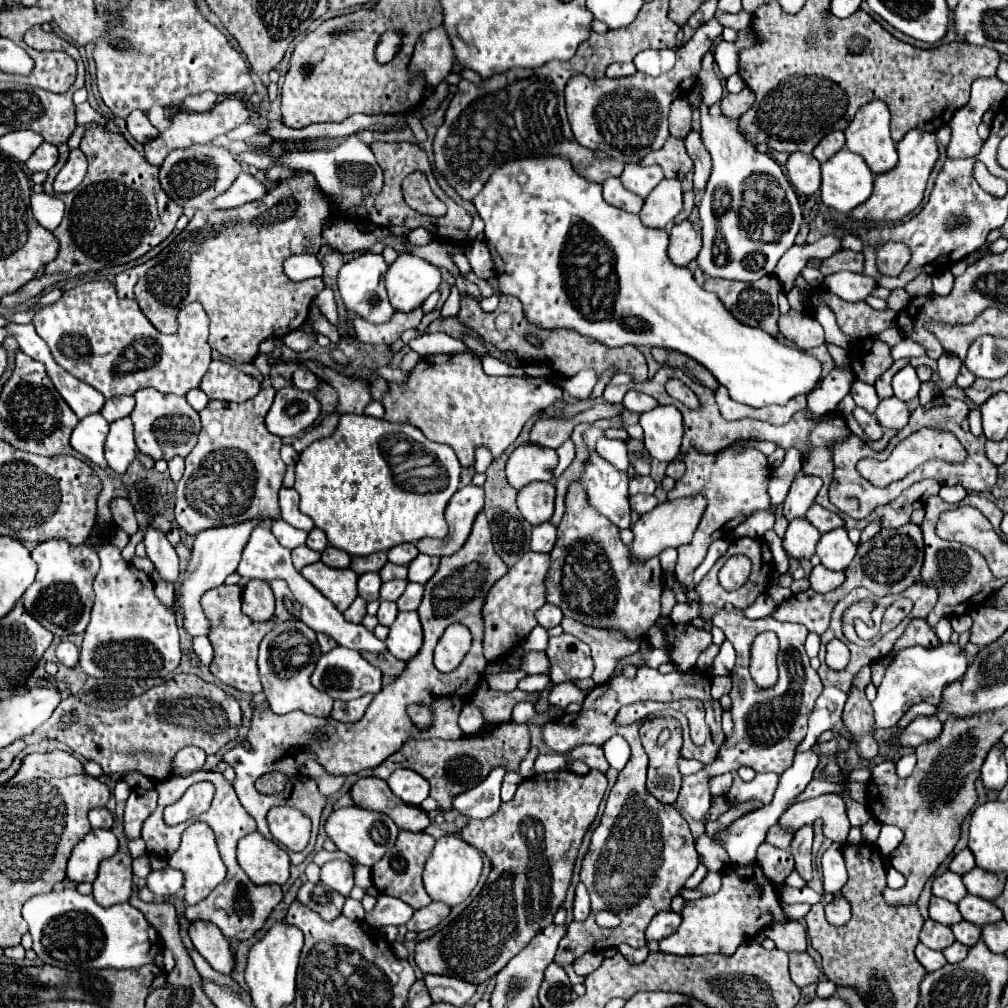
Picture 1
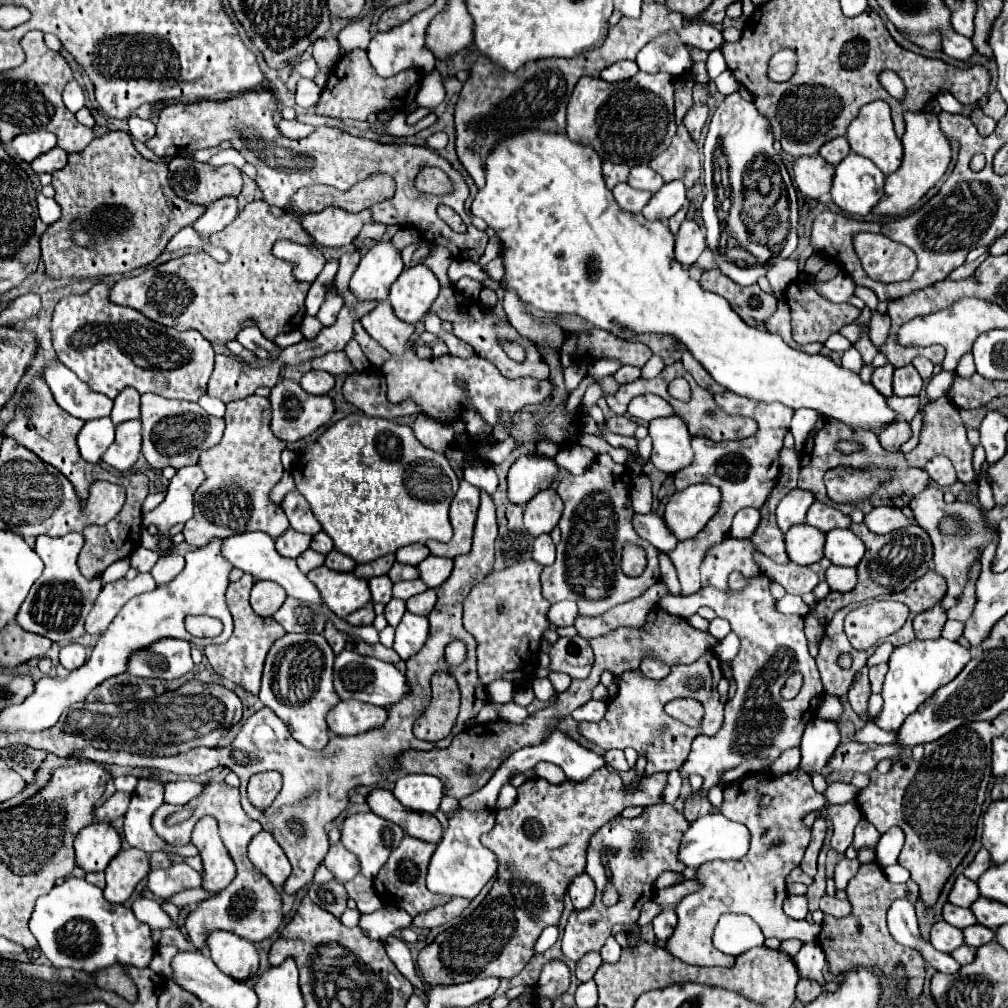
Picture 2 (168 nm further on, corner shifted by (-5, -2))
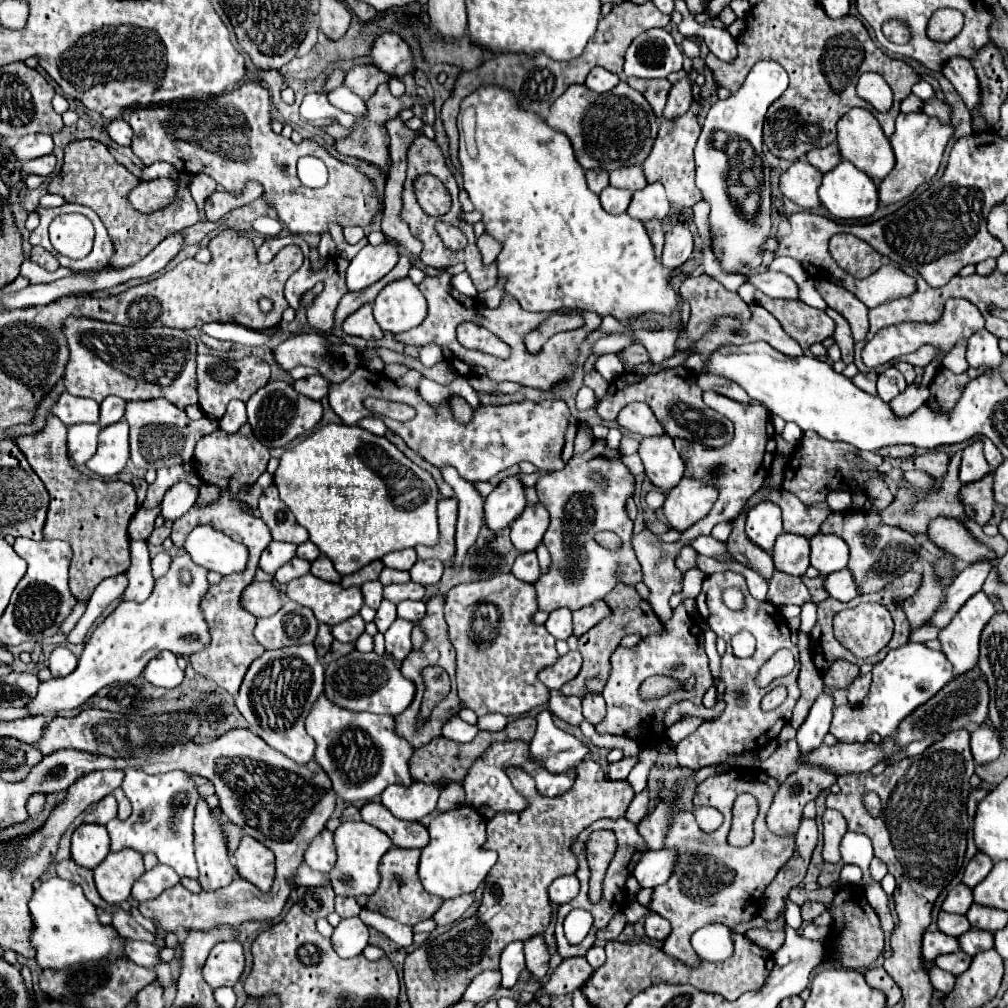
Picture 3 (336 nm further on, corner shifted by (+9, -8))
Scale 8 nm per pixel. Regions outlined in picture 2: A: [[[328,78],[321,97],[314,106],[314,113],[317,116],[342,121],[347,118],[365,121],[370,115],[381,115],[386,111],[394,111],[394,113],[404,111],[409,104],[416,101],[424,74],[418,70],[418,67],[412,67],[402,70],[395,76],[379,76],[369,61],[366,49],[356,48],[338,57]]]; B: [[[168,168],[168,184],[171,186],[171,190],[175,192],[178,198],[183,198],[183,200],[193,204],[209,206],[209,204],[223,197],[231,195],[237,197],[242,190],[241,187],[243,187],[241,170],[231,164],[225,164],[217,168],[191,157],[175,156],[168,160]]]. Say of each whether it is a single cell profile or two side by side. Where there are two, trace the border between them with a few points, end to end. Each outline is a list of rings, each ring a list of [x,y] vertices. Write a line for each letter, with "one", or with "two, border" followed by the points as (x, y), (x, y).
A: one
B: one

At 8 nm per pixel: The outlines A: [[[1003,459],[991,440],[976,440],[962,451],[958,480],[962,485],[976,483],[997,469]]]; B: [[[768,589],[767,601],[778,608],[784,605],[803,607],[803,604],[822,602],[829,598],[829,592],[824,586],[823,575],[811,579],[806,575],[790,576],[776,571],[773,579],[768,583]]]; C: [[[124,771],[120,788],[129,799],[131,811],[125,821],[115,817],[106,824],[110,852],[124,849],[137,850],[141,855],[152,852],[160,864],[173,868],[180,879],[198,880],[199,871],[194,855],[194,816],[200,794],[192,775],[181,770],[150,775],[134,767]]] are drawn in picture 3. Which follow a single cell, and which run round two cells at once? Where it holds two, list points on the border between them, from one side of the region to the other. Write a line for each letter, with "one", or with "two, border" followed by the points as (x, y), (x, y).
A: two, border (981, 440), (983, 459), (993, 469)
B: two, border (801, 577), (802, 583), (814, 602)
C: one

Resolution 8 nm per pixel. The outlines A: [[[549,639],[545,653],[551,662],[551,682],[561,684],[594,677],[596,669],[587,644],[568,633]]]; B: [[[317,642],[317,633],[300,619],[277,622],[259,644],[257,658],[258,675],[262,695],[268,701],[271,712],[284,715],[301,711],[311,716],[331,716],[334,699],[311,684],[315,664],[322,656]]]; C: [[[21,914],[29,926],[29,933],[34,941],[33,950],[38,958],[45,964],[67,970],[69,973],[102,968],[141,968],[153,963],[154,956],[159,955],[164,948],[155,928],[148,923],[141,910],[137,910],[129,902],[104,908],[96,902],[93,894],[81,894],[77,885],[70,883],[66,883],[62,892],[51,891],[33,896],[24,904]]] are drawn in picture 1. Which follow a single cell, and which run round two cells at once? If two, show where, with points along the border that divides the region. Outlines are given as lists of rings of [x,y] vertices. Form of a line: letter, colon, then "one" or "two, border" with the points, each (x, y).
A: one
B: one
C: one

